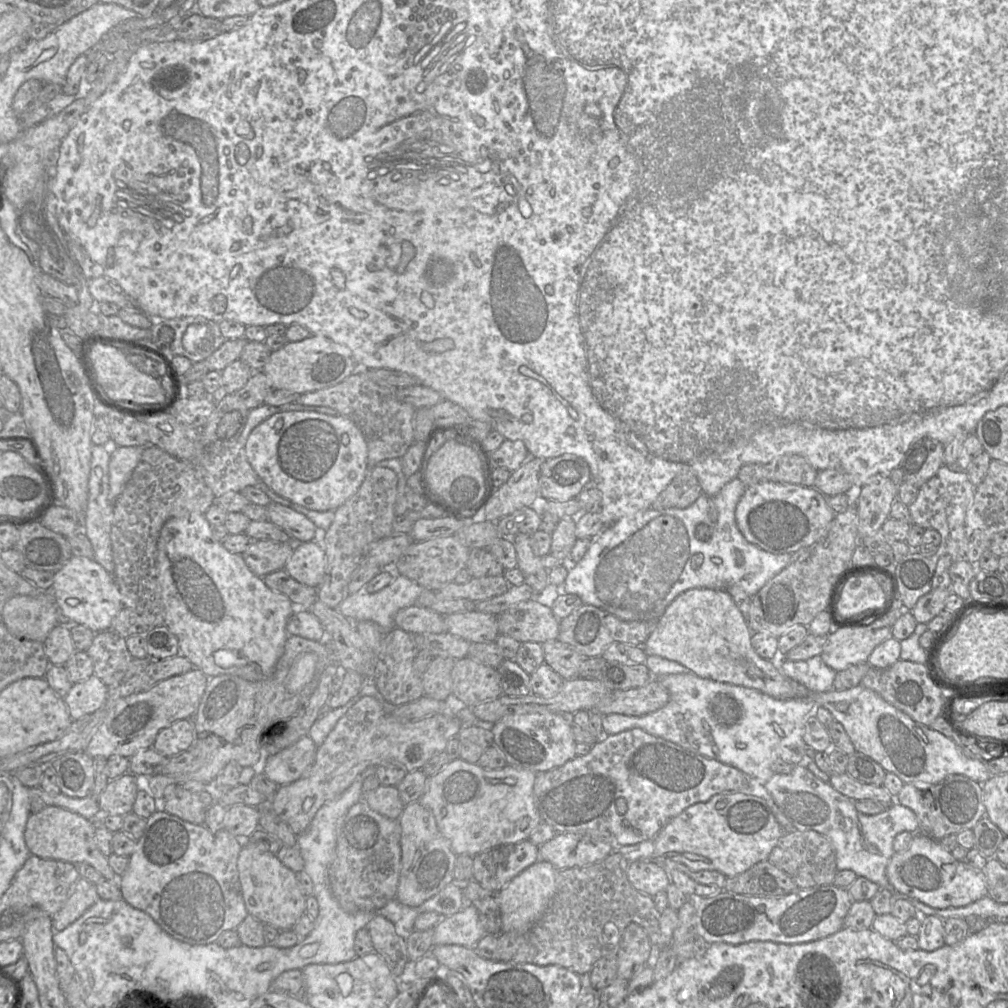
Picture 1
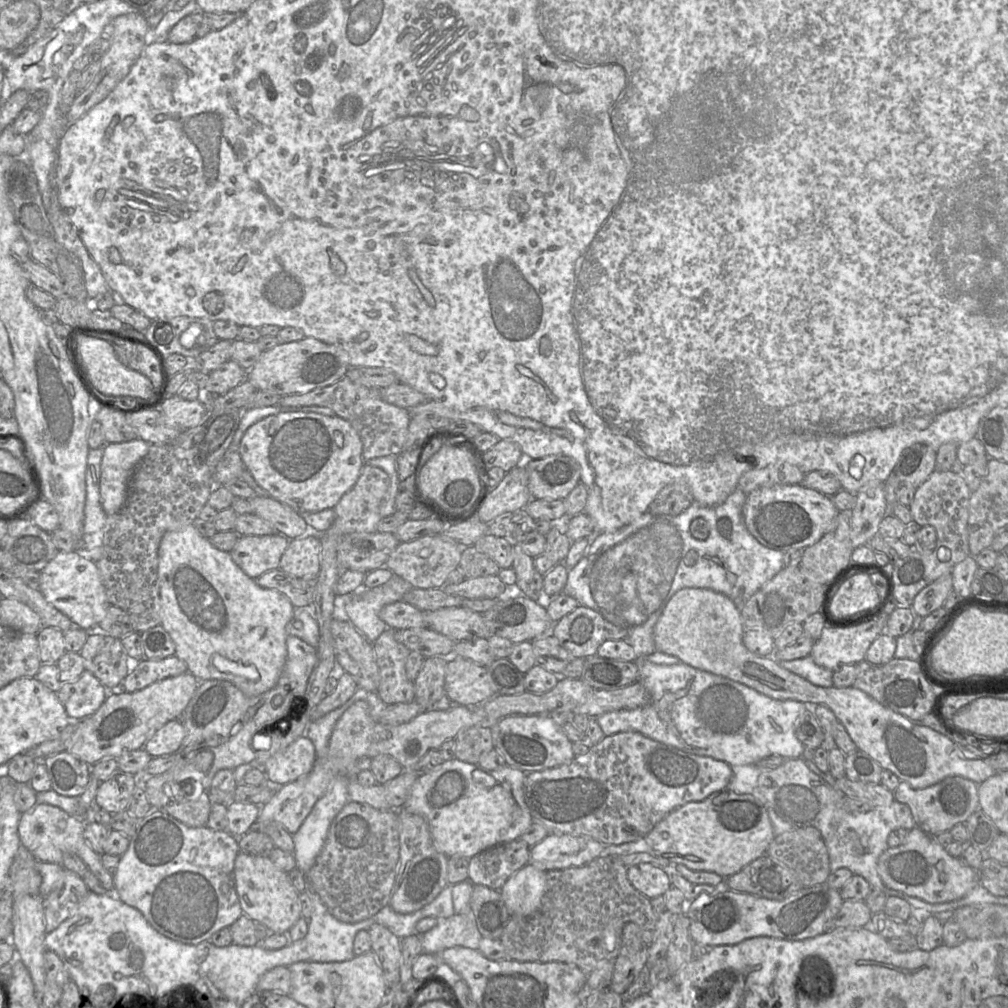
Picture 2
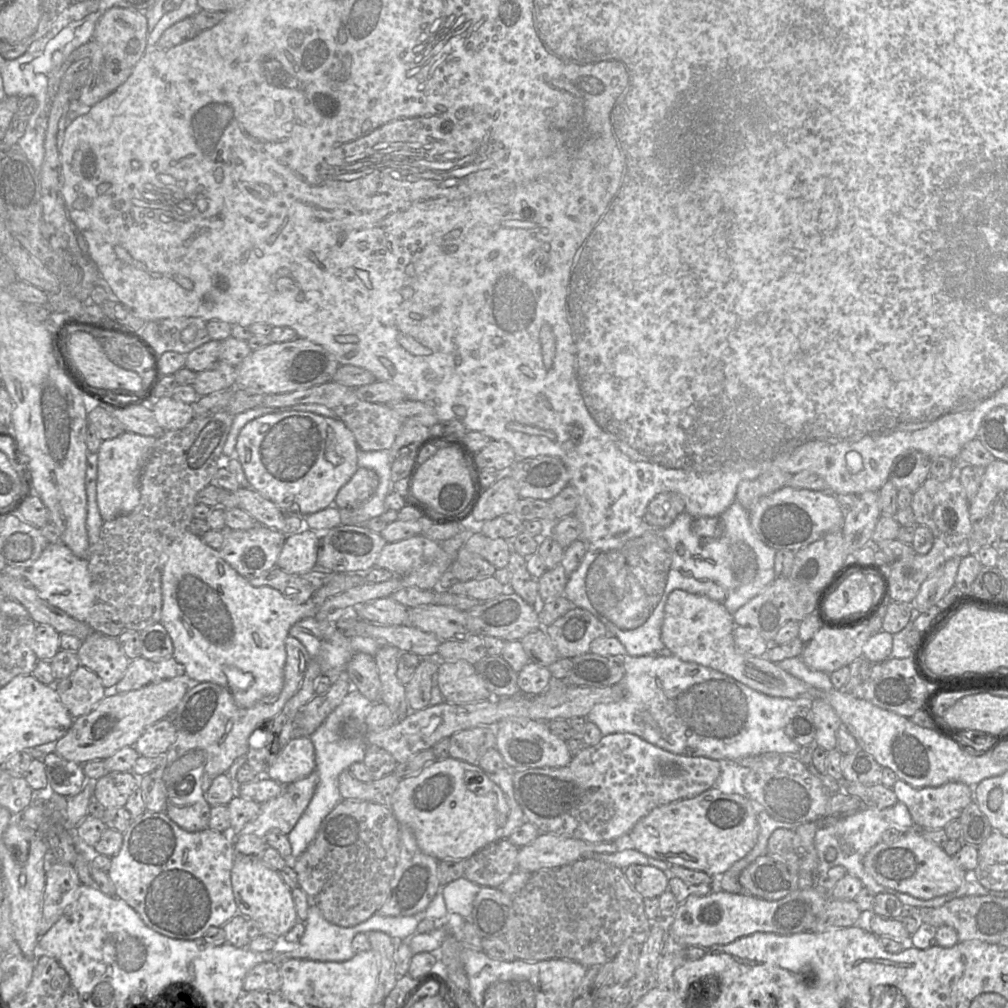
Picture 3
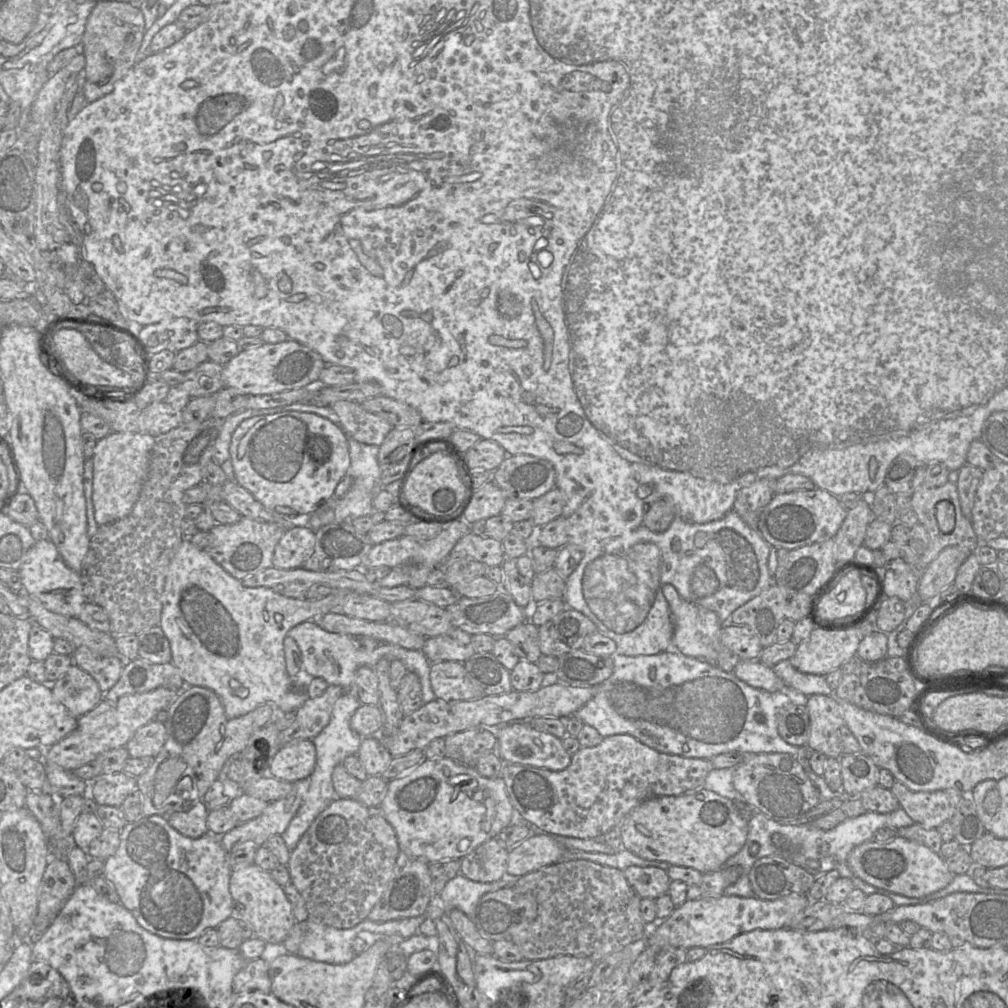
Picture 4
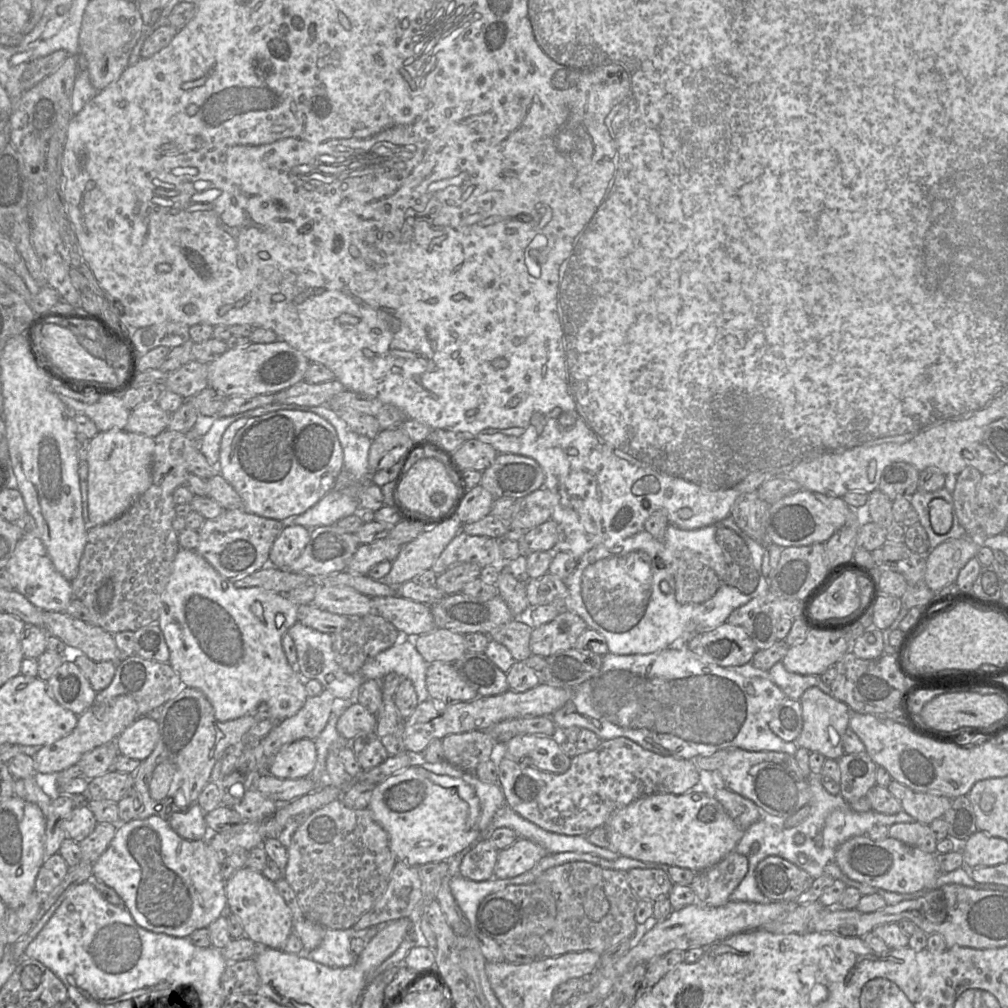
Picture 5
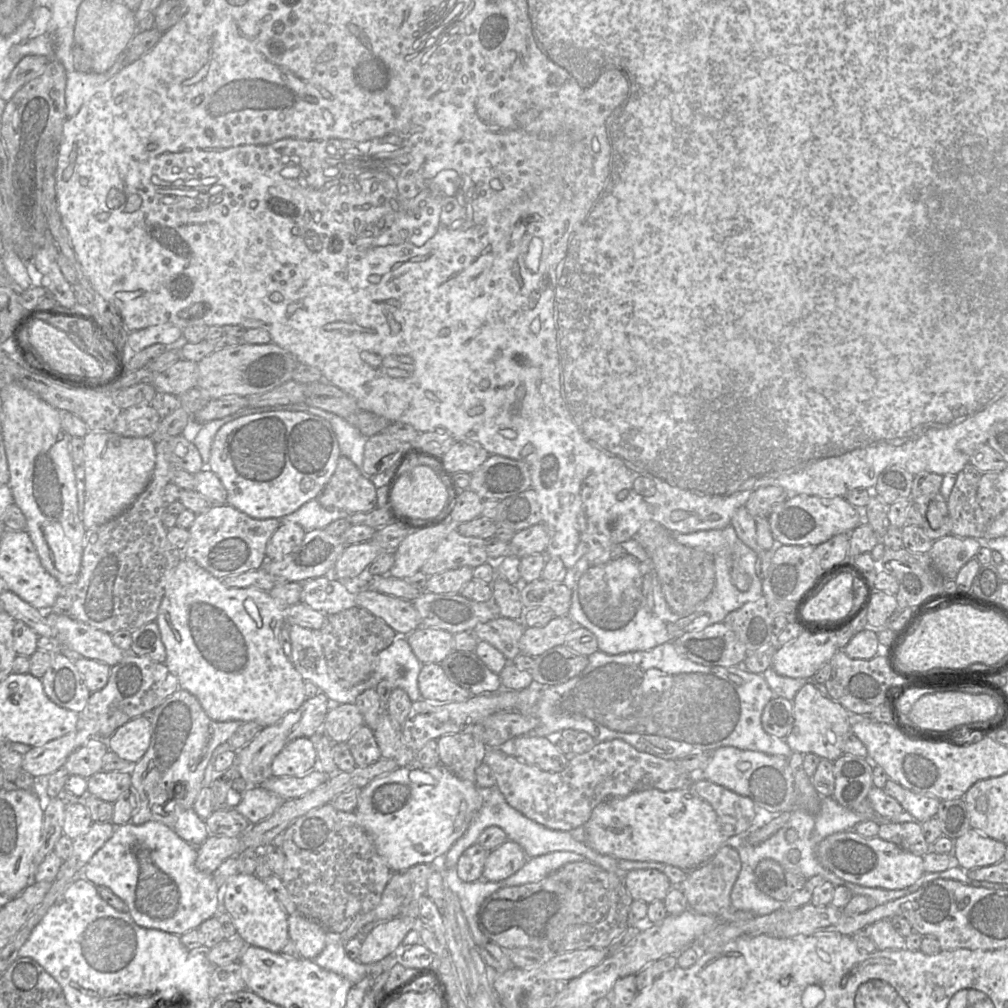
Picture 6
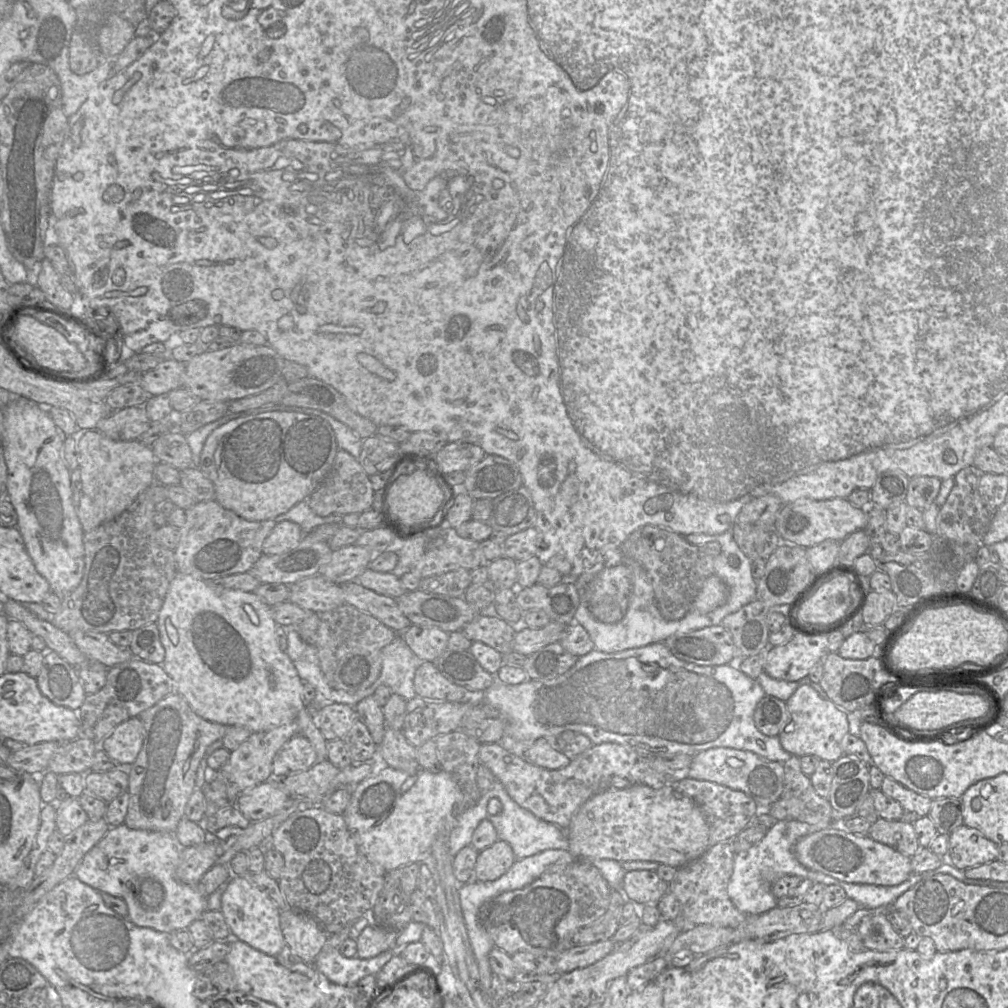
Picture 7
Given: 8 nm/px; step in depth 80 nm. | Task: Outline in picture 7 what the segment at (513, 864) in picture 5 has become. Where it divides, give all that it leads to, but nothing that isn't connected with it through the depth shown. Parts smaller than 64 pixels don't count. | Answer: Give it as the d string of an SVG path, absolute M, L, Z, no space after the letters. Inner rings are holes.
M497 840L493 845L480 851L475 864L475 880L493 881L505 874L516 861L511 846Z

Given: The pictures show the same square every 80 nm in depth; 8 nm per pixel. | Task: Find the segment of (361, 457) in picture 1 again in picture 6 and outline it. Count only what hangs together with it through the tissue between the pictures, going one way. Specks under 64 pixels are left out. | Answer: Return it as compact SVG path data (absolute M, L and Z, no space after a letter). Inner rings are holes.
M272 411L241 417L222 426L214 437L210 459L206 468L214 472L221 480L227 492L228 505L256 519L281 518L295 512L309 500L318 497L334 474L340 456L341 453L335 432L326 419L302 411Z

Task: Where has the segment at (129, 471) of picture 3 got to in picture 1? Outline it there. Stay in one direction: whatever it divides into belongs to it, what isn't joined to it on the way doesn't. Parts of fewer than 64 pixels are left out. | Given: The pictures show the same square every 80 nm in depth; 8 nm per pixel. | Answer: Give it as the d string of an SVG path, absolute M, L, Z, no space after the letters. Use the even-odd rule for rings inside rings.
M117 446L110 454L109 485L111 500L114 502L129 481L145 447Z

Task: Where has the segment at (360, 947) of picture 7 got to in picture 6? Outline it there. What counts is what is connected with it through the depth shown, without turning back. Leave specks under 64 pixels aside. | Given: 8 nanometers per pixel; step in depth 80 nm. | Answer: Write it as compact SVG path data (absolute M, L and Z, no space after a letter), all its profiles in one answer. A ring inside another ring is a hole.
M402 916L380 921L362 942L357 960L372 964L393 954L411 929L416 928L419 932L419 923L418 918Z

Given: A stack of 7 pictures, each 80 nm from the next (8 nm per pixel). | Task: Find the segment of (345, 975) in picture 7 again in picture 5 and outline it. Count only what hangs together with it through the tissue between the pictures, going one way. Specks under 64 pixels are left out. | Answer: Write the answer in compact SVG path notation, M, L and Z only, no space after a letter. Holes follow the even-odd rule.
M352 927L344 930L325 929L321 944L308 956L315 962L333 968L343 968L354 964L356 958L350 951L350 941L354 938Z

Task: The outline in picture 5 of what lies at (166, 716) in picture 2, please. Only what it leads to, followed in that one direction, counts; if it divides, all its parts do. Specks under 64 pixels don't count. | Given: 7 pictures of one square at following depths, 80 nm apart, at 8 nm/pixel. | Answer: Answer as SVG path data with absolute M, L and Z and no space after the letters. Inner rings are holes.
M120 695L107 704L93 704L78 716L77 725L70 734L43 746L32 757L37 773L57 774L77 765L85 753L97 746L115 742L117 737L138 718L138 703L129 695Z

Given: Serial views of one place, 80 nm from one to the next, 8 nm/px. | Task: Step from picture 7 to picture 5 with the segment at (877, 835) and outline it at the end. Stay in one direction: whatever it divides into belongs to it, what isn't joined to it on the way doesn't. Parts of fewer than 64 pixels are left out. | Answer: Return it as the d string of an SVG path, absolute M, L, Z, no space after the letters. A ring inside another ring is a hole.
M918 821L891 825L889 827L889 837L917 847L924 852L937 853L938 841L932 833L930 826Z

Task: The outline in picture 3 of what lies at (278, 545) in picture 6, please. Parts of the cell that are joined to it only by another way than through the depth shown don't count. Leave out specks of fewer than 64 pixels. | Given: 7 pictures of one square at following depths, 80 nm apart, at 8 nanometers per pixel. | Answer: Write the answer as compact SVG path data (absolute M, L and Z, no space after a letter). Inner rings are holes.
M311 529L287 535L276 566L287 573L305 574L317 564L318 532Z

